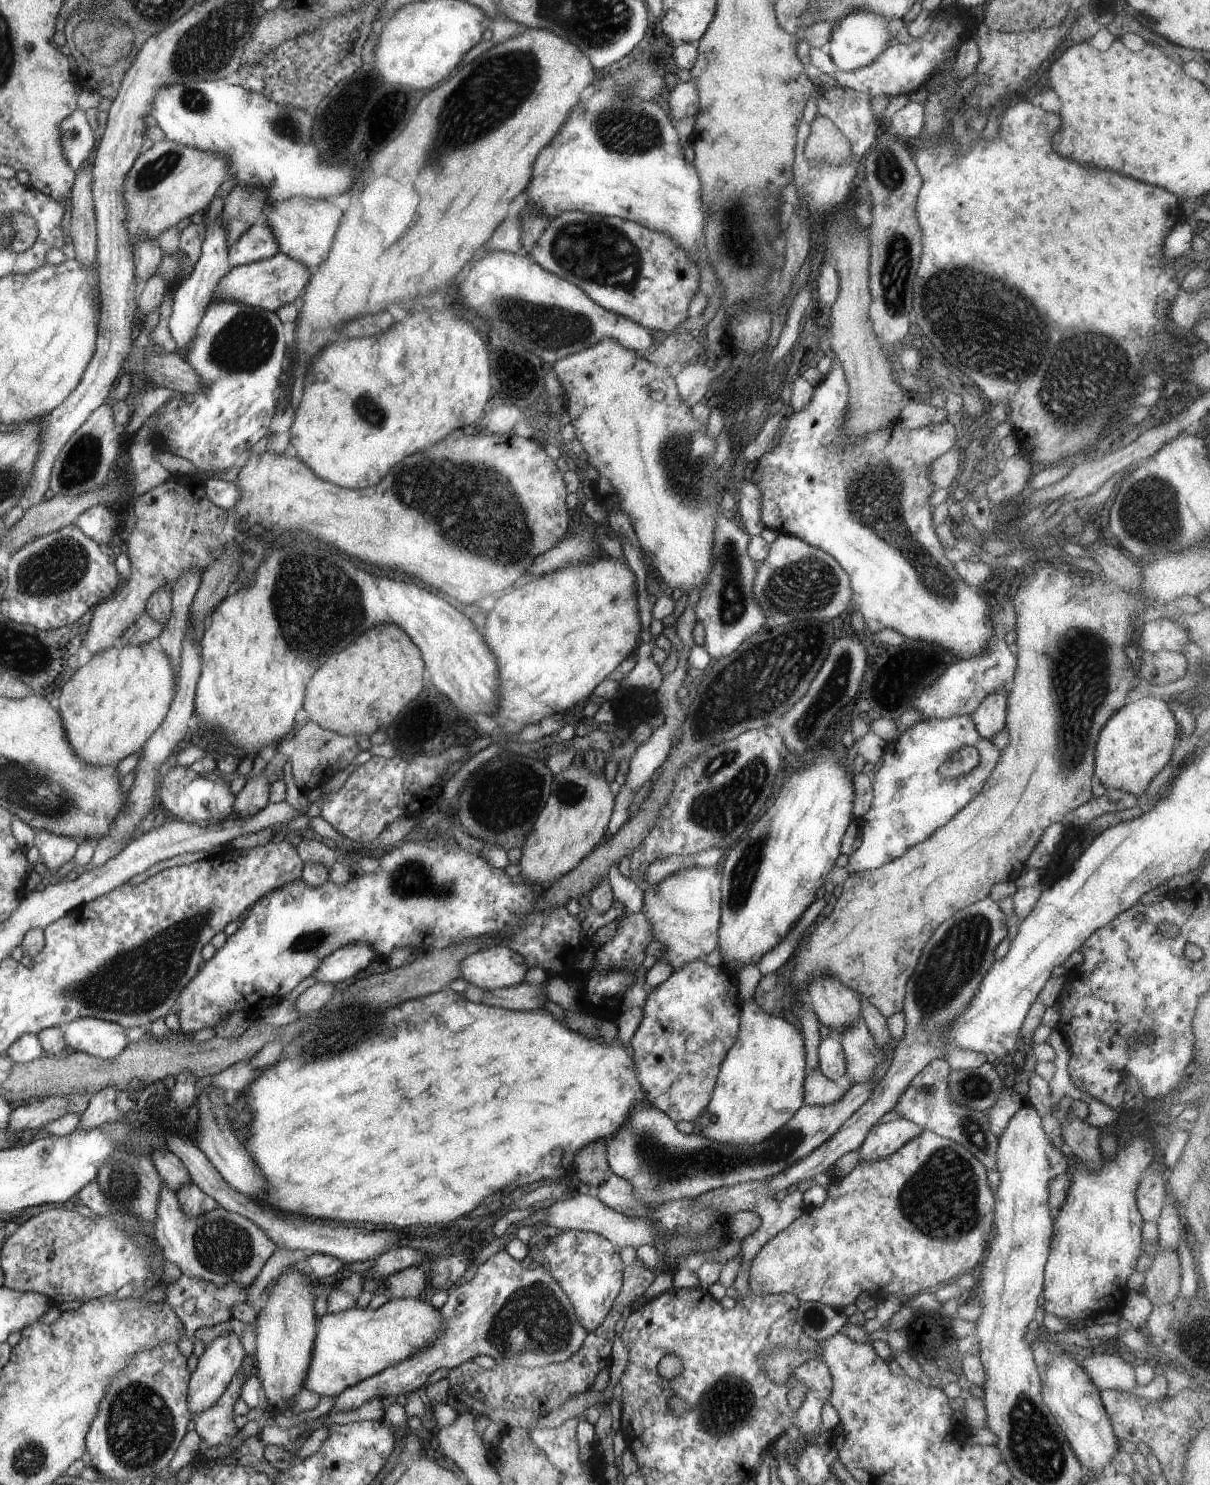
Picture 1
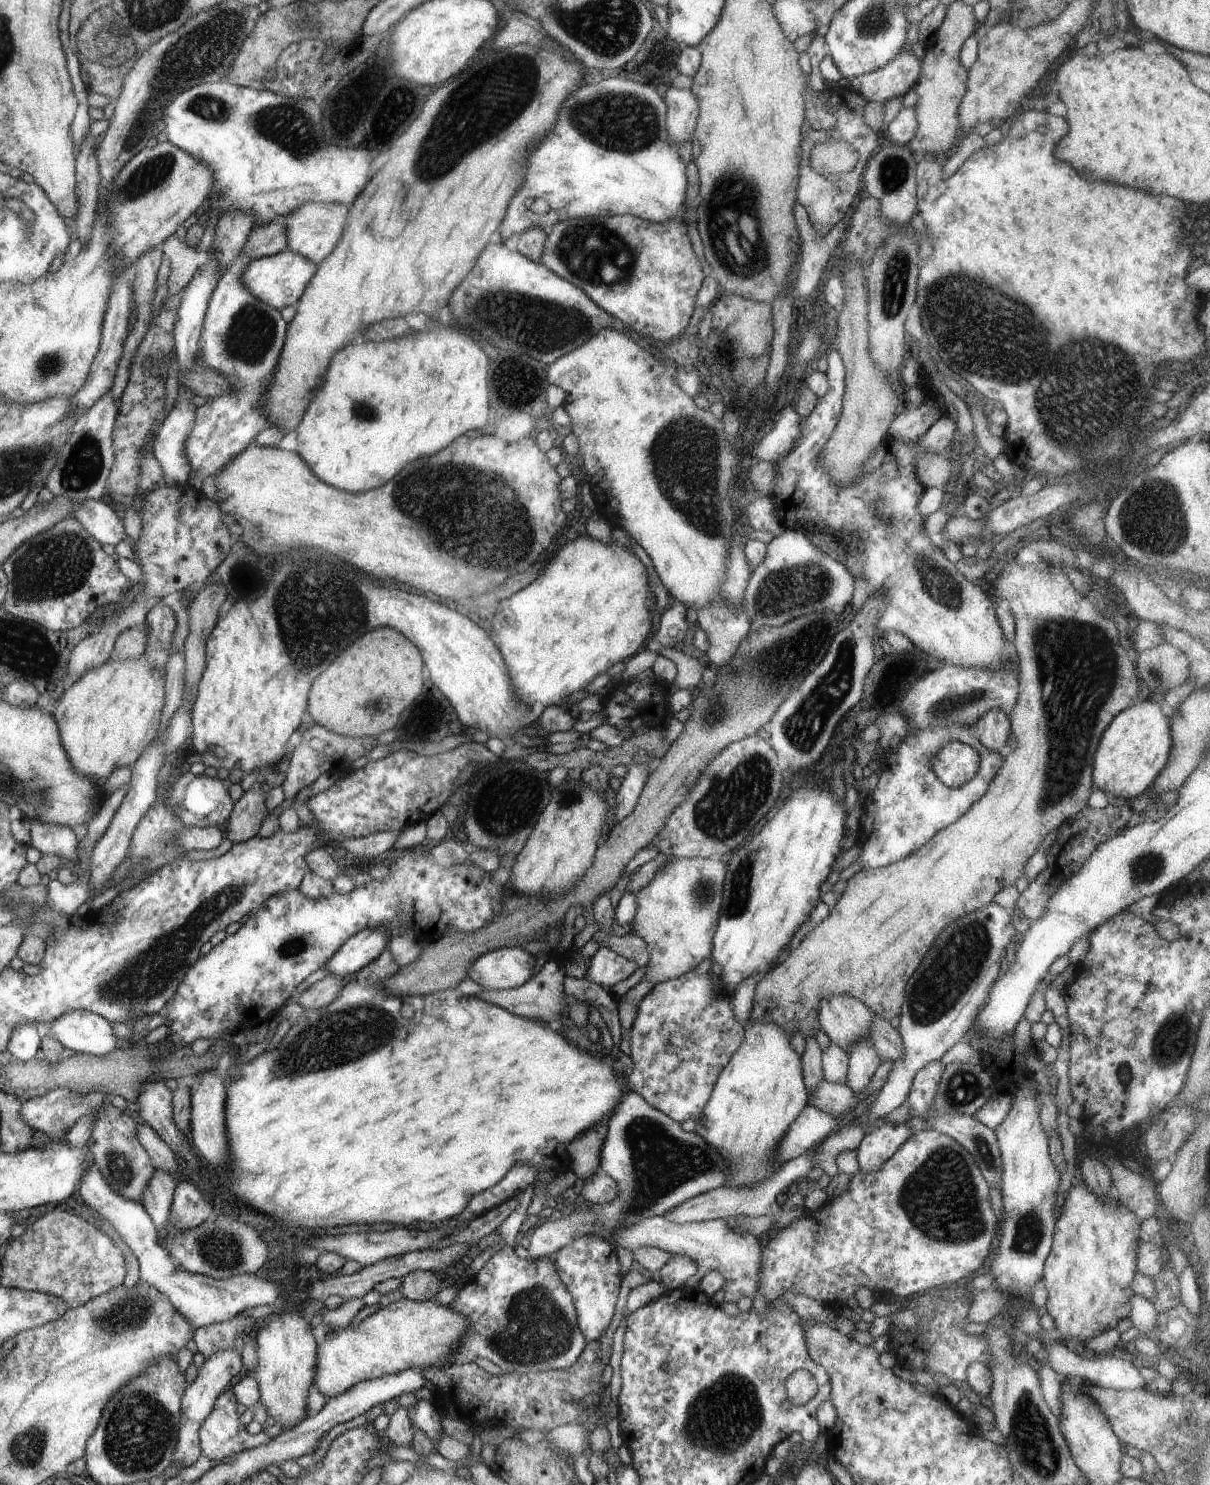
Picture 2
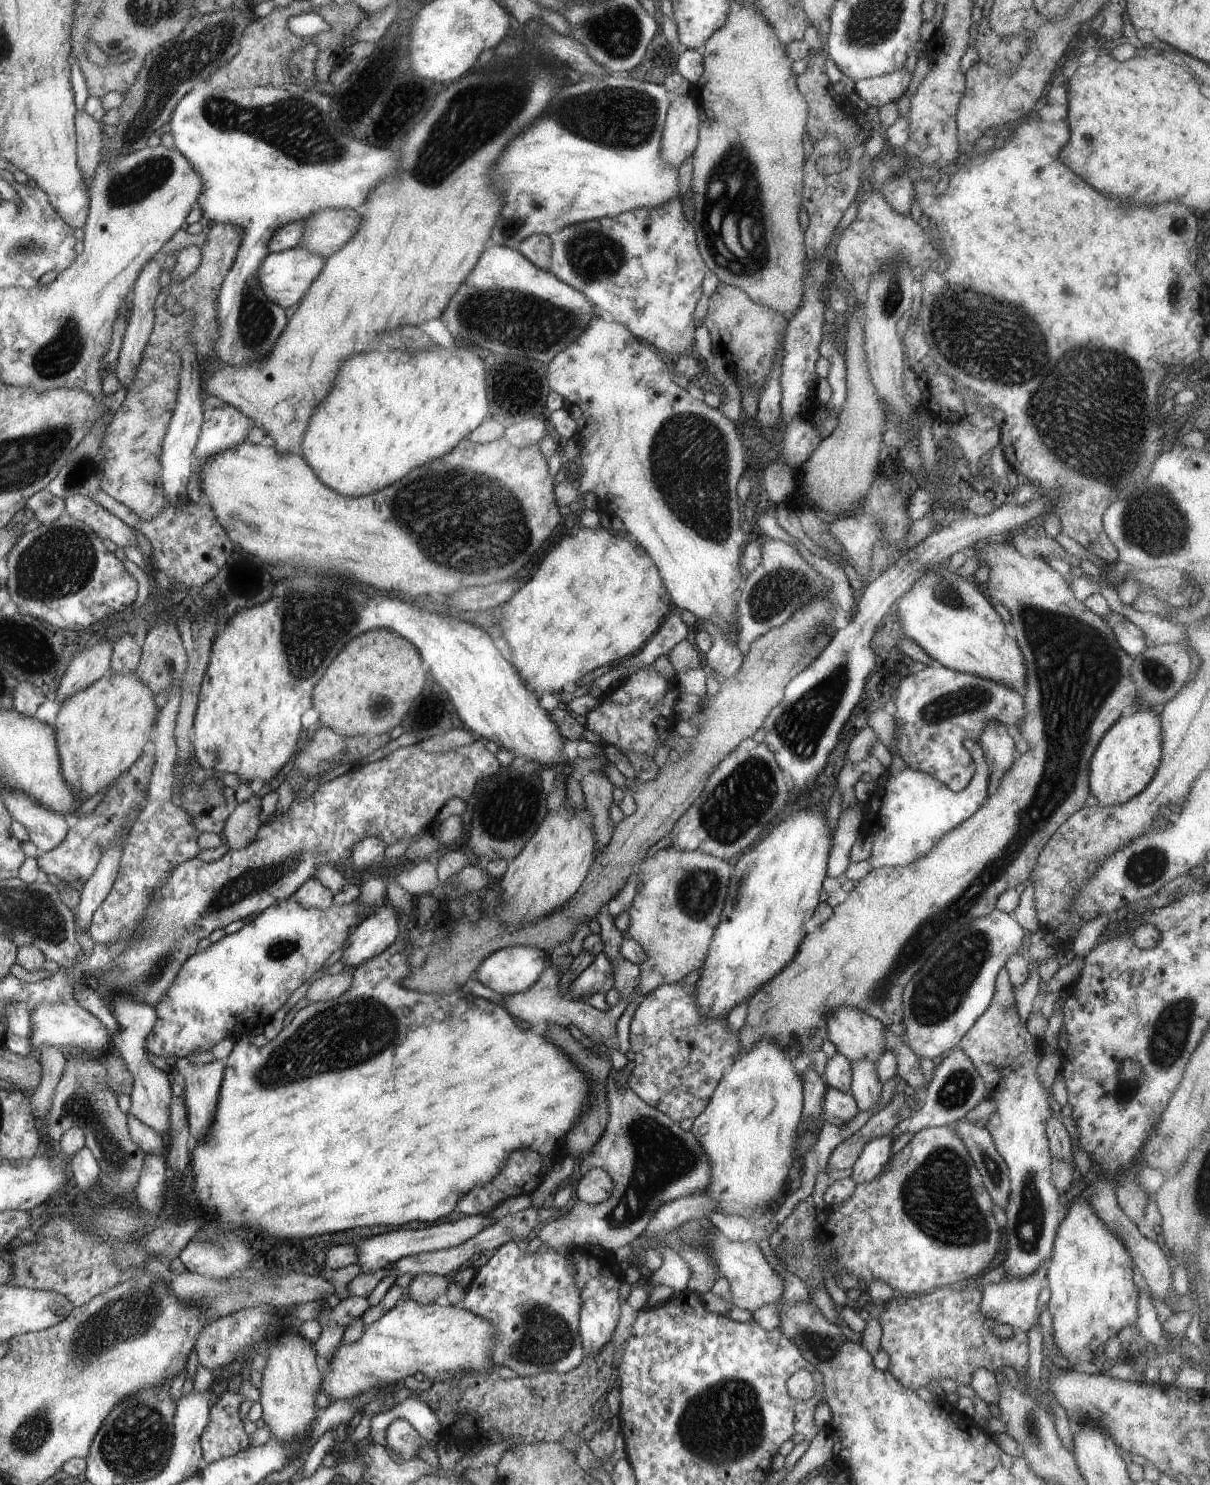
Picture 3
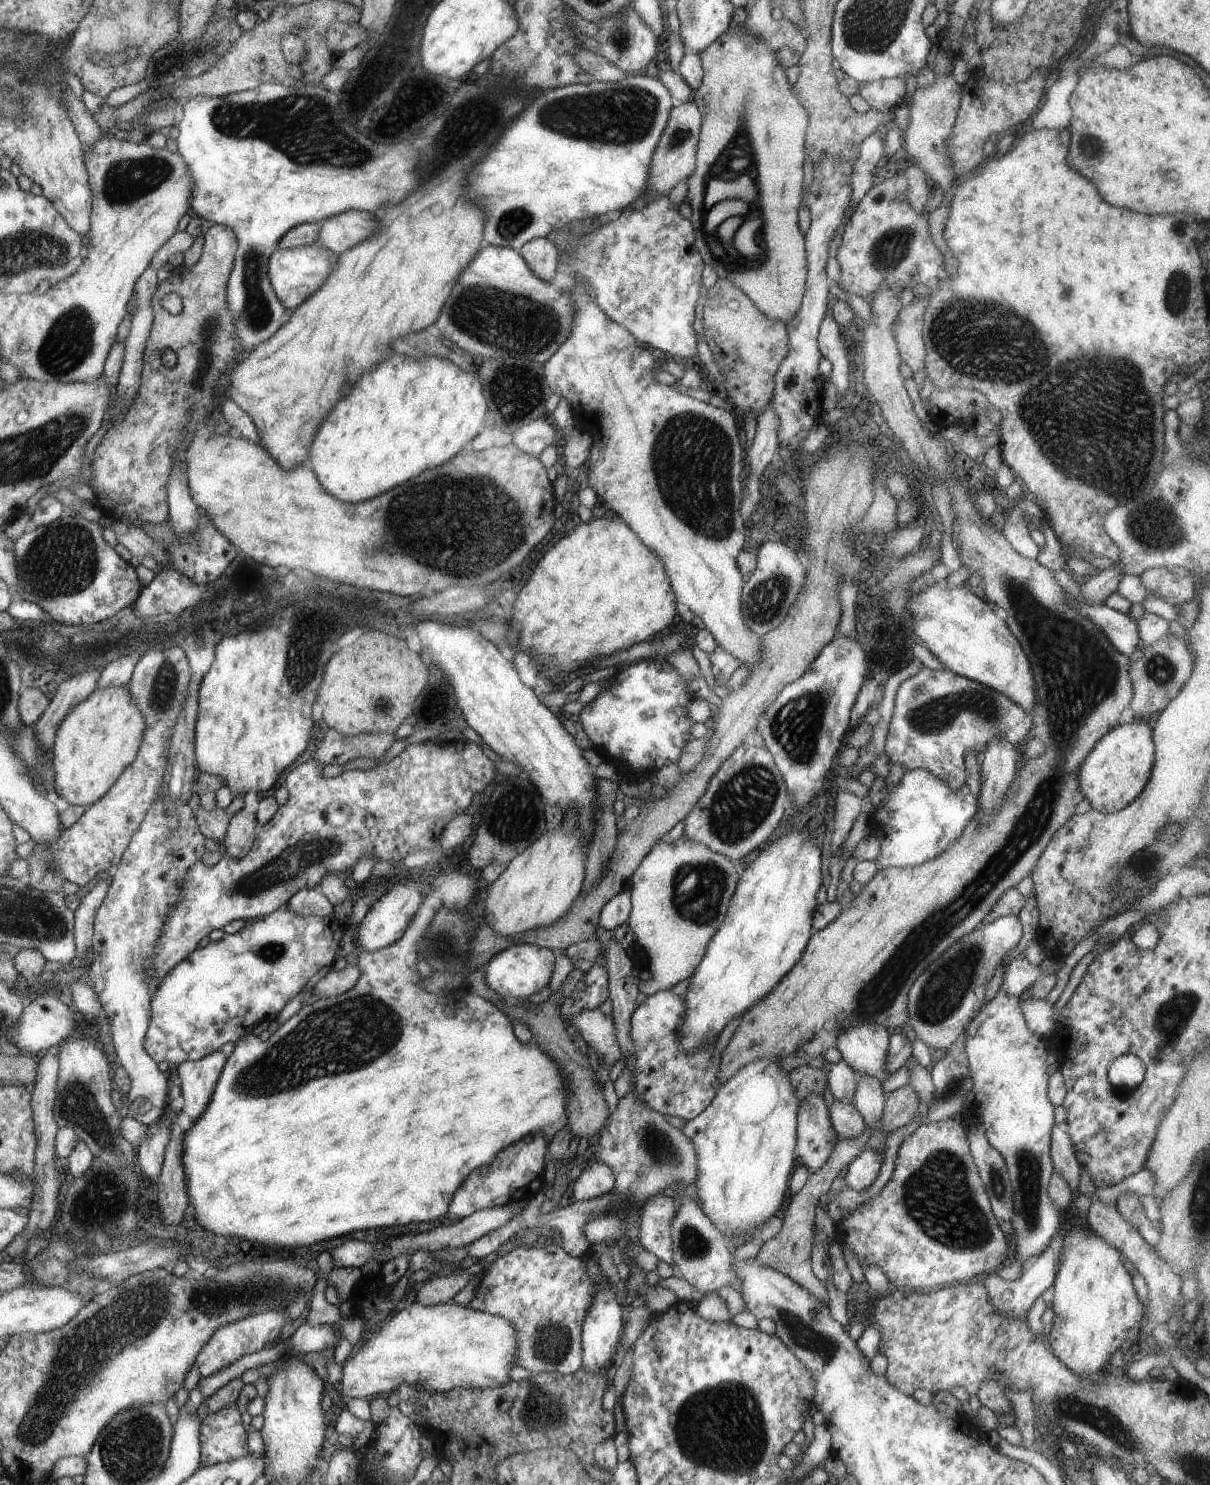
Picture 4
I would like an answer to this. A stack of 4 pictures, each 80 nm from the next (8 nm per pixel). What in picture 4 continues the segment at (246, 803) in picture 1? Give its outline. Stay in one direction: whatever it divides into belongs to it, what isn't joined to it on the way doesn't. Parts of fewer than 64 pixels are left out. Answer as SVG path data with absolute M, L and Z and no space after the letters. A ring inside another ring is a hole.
M242 809L229 820L227 833L222 842L223 854L233 859L241 859L254 846L257 833L257 820L254 814Z

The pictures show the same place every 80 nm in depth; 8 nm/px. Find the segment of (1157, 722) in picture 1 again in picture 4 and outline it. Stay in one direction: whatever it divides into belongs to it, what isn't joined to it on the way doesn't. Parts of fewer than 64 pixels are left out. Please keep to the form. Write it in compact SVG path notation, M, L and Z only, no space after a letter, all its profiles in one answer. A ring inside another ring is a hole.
M1147 719L1123 720L1120 726L1105 734L1082 761L1078 771L1079 792L1095 811L1122 810L1144 790L1155 757L1153 734L1147 723Z

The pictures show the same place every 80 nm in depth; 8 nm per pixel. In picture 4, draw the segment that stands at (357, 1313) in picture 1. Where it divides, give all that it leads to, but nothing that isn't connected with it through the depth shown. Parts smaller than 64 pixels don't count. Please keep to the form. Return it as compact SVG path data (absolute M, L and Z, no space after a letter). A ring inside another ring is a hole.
M410 1298L406 1306L378 1325L368 1340L359 1344L348 1356L342 1365L343 1376L338 1392L352 1398L372 1399L378 1396L388 1397L405 1385L418 1385L431 1393L447 1393L458 1387L480 1390L498 1388L510 1382L510 1370L516 1365L516 1334L517 1330L511 1320L503 1316L494 1316L456 1302L426 1305Z

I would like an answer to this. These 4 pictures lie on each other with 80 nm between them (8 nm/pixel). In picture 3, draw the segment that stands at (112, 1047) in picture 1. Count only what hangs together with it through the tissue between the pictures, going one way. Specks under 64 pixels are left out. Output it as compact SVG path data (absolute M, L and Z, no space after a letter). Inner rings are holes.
M60 1003L55 1005L40 1005L30 1014L31 1035L30 1043L34 1048L59 1047L65 1051L84 1049L104 1054L109 1049L111 1032L96 1019L78 1006L78 1003Z

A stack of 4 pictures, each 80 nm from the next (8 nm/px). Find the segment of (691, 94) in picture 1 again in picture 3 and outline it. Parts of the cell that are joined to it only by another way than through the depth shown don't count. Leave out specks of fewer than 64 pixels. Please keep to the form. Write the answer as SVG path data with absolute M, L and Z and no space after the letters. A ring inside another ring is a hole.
M692 95L672 96L661 132L661 157L666 165L679 169L693 158L699 143L699 108Z

